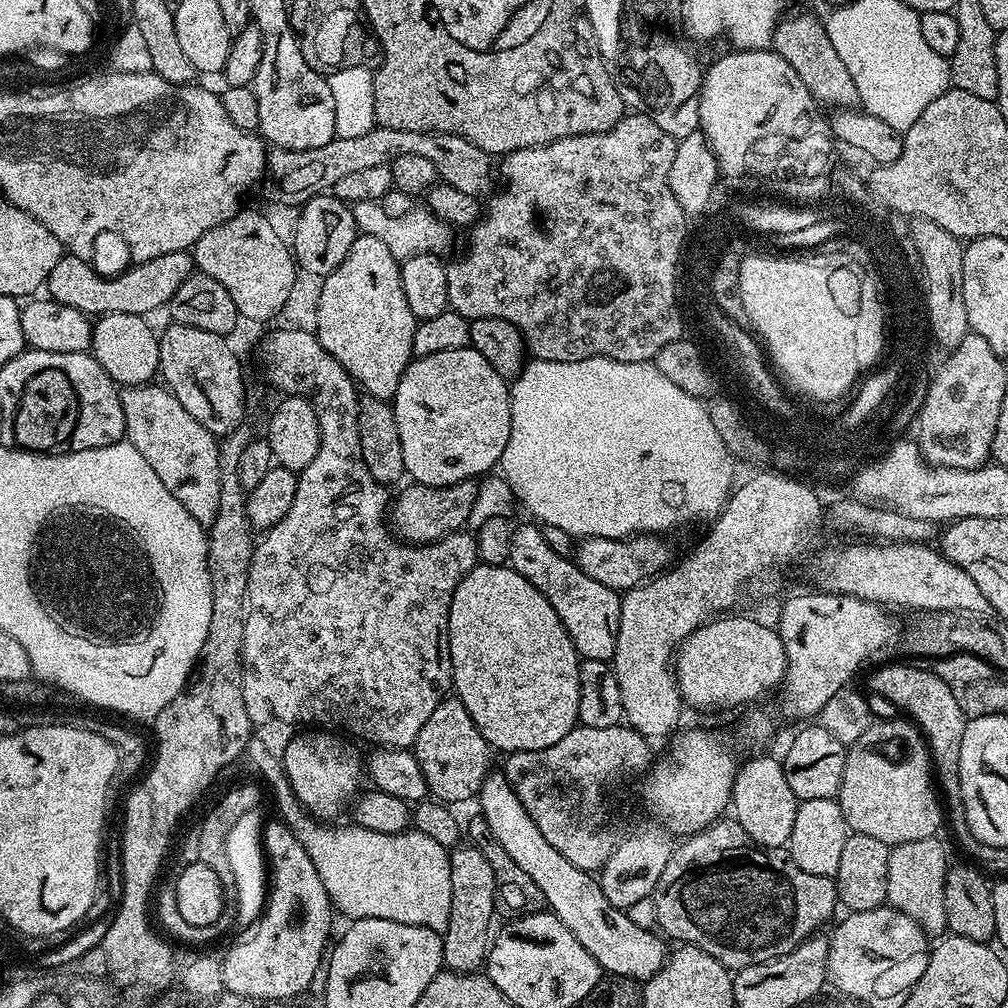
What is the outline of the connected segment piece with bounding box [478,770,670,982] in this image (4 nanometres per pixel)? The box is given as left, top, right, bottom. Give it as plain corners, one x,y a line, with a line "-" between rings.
489,771
480,786
479,800
479,815
488,823
489,833
498,842
502,842
506,854
510,854
510,858
514,858
514,862
518,862
518,866
522,866
522,870
534,878
552,915
571,930
574,938
582,942
582,946
586,946
588,953
605,973
613,972
616,978
628,982
643,982
664,965
670,955
670,948
664,945
665,937
649,928
634,926
627,911
612,904
603,883
593,873
574,866
570,858
562,858
562,854
558,854
558,850
554,850
554,846
542,838
542,830
538,830
534,818
530,818
522,806
503,771

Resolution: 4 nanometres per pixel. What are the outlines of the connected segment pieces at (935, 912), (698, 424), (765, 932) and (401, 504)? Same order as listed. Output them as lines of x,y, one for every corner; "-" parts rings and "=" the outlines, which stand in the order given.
940,838
898,844
890,851
887,903
906,913
929,937
939,937
948,927
944,883
949,867
950,860
944,857
944,844
=
595,356
589,360
582,362
550,362
549,360
532,360
525,367
524,371
519,376
515,377
514,383
510,388
512,398
512,425
510,426
510,442
506,442
506,450
502,454
498,468
503,477
508,480
512,487
515,499
525,504
534,515
535,519
540,524
549,524
550,526
558,526
561,530
566,530
573,538
583,538
585,536
605,536
606,538
622,538
623,536
631,536
633,534
660,534
663,533
663,528
672,528
676,523
684,524
687,520
692,520
695,516
704,516
708,512
705,504
711,500
712,503
721,505
727,501
730,495
732,484
732,464
733,457
729,455
727,446
723,444
722,438
719,437
718,430
714,428
714,423
711,421
711,416
708,413
708,408
701,401
692,397
689,389
680,388
674,382
670,382
670,378
666,378
666,374
662,374
651,363
643,364
627,364
626,362
618,362
617,360
608,360
605,356
=
721,818
681,844
684,845
673,851
666,870
662,870
660,881
656,884
654,899
659,931
668,934
672,928
673,896
680,903
685,918
709,940
708,953
729,970
765,964
790,954
798,945
817,935
820,927
831,918
832,911
838,908
833,877
806,874
806,870
802,870
802,866
798,866
787,851
753,844
735,818
=
475,479
458,480
446,486
430,486
415,482
409,485
409,488
401,490
397,500
395,497
394,505
390,510
391,527
405,541
431,542
445,536
447,532
463,529
469,523
479,490
479,483

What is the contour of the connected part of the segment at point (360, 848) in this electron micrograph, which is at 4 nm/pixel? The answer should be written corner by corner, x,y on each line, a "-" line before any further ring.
316,826
320,828
312,828
308,833
303,833
304,849
310,854
310,858
314,862
314,870
318,870
318,878
322,878
322,886
326,886
326,894
332,900
333,909
337,913
340,912
347,918
352,920
365,920
366,918
386,918
394,922
402,922
403,924
412,924
415,928
433,928
435,932
443,933
448,926
450,918
450,906
452,905
452,895
450,894
450,856
449,853
438,842
434,842
434,838
430,838
426,834
409,830
407,832
399,832
398,834
386,834
379,832
373,828
365,828
363,826
355,826
356,828
328,828
332,826

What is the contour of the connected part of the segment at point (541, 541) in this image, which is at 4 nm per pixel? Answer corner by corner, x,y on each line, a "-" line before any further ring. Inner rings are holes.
517,523
513,527
508,564
554,606
554,614
558,614
572,645
583,659
611,661
618,646
621,593
610,586
602,586
602,582
594,582
590,574
577,566
575,559
554,554
546,538
542,538
539,527
532,524

